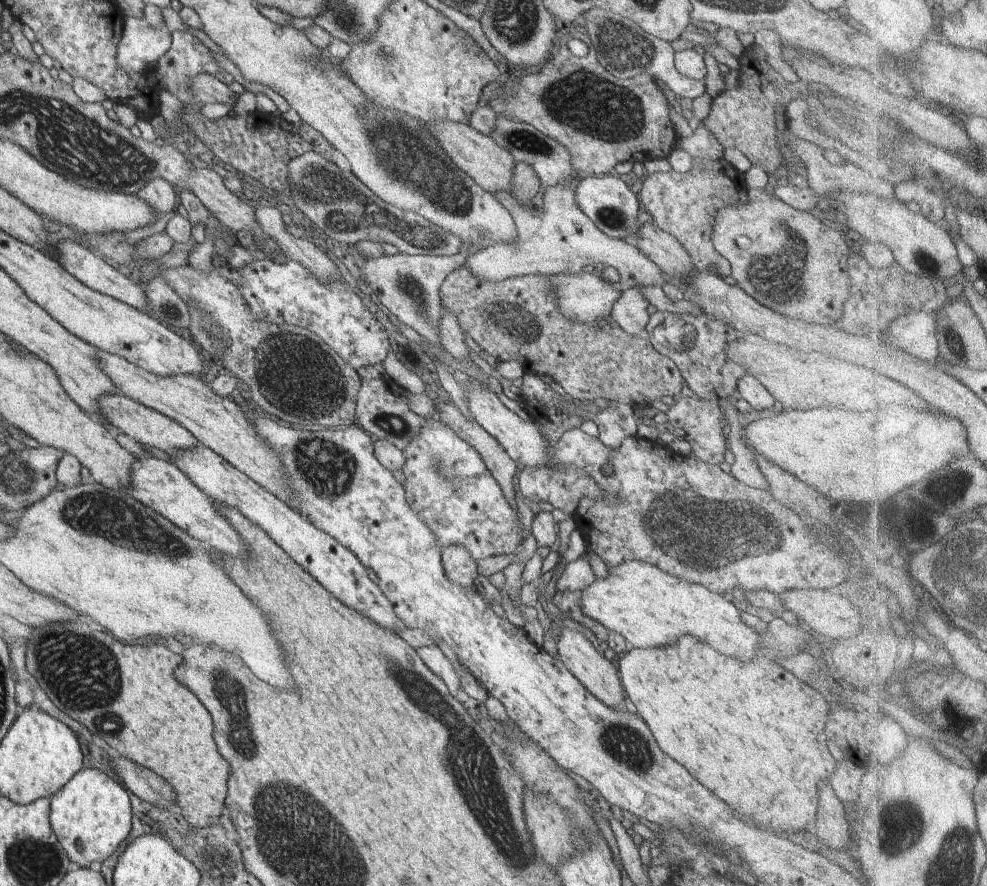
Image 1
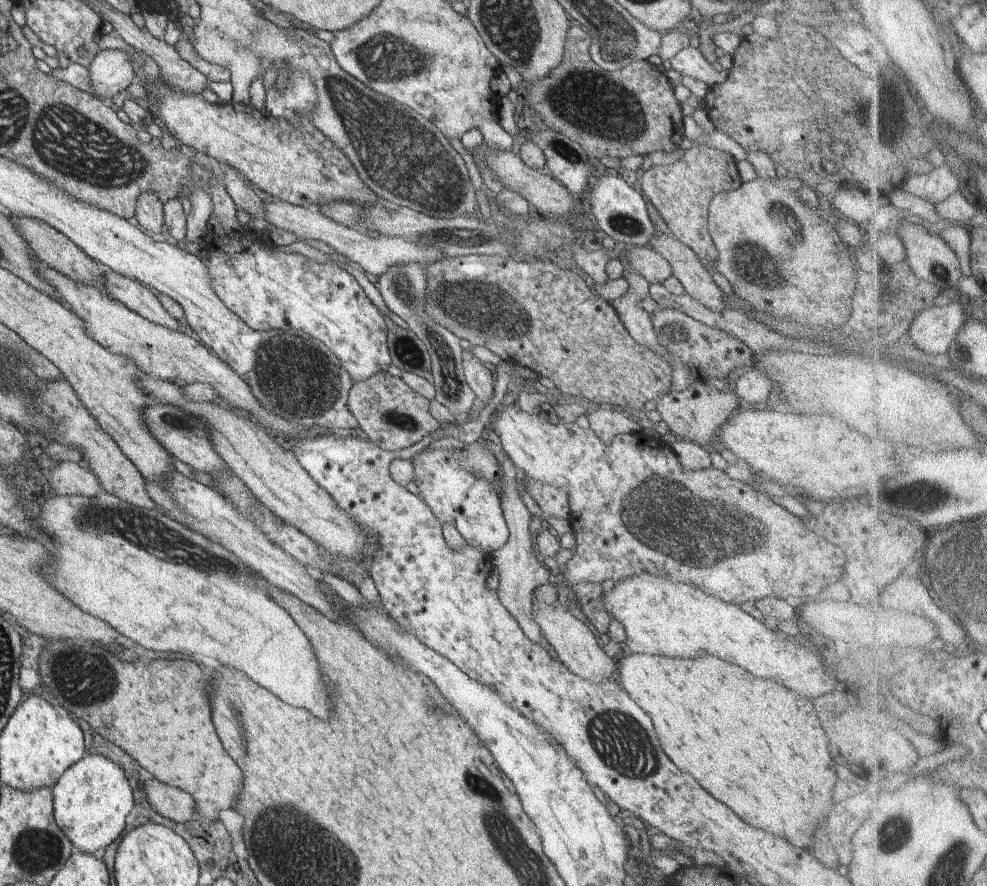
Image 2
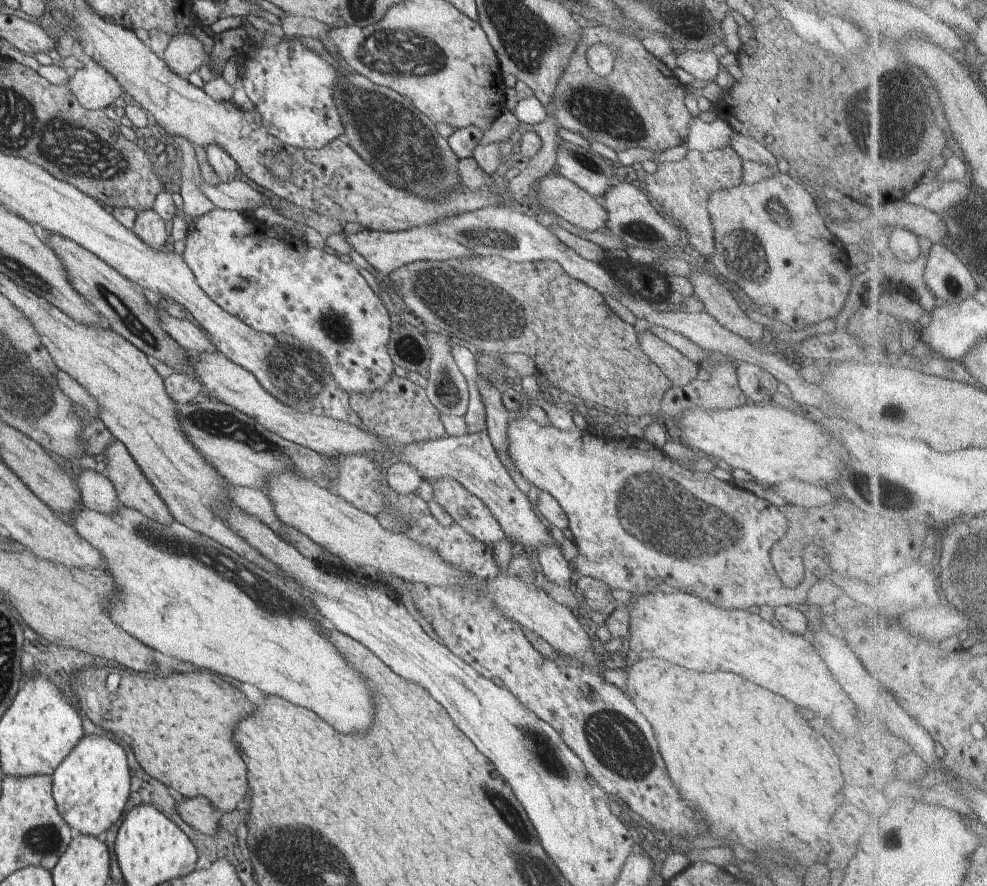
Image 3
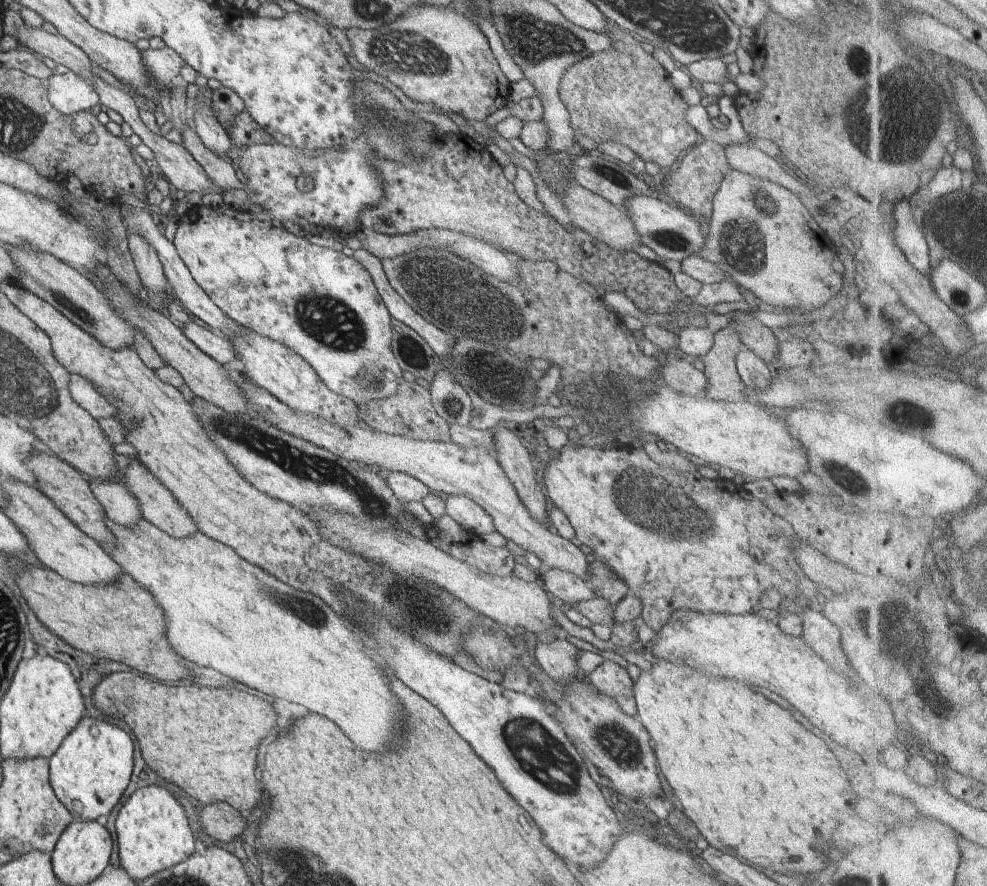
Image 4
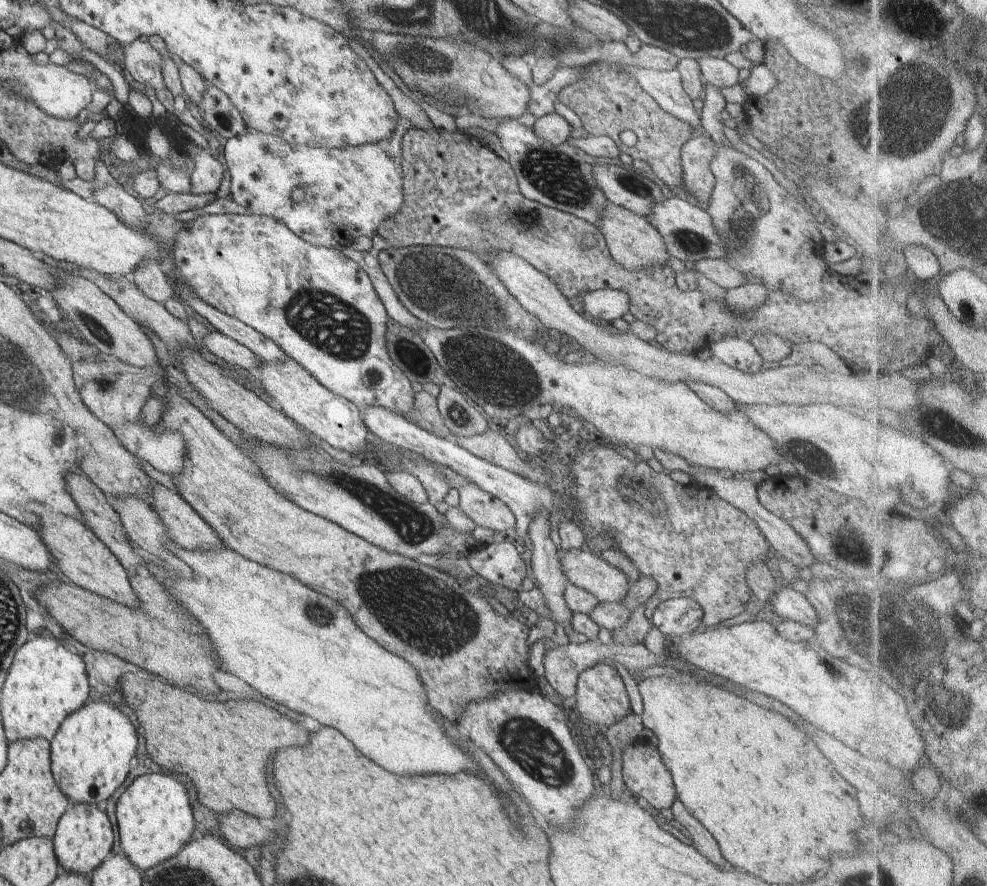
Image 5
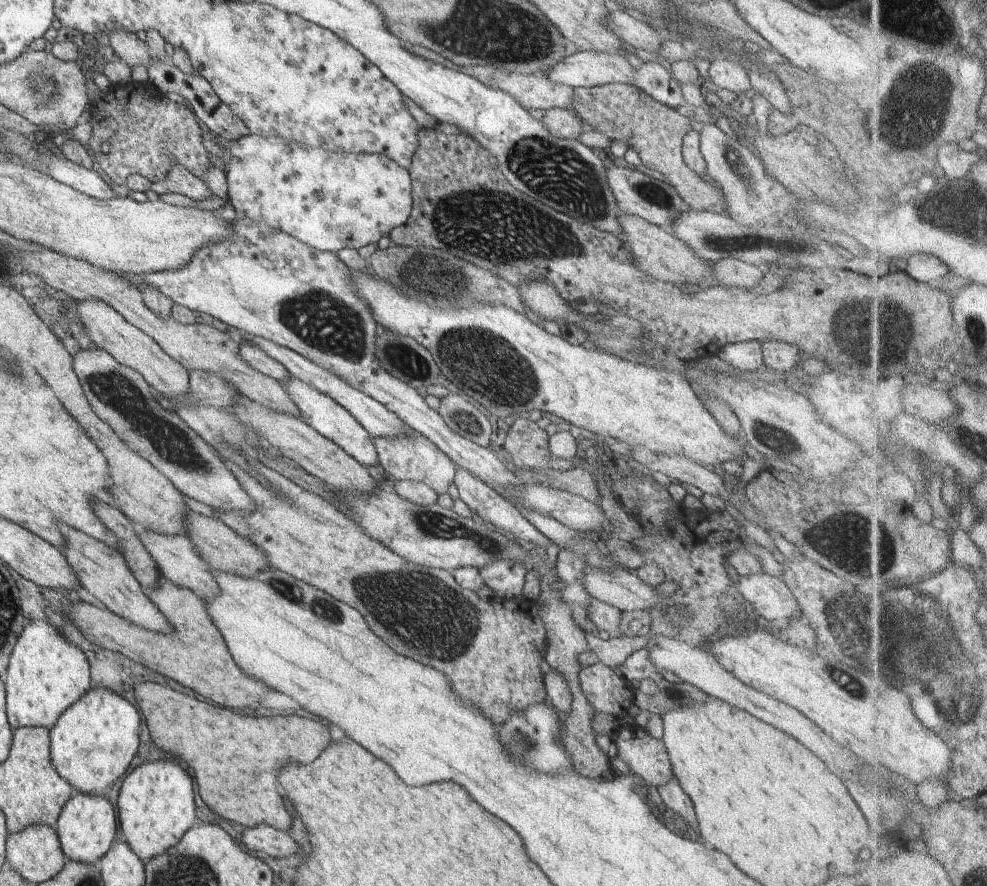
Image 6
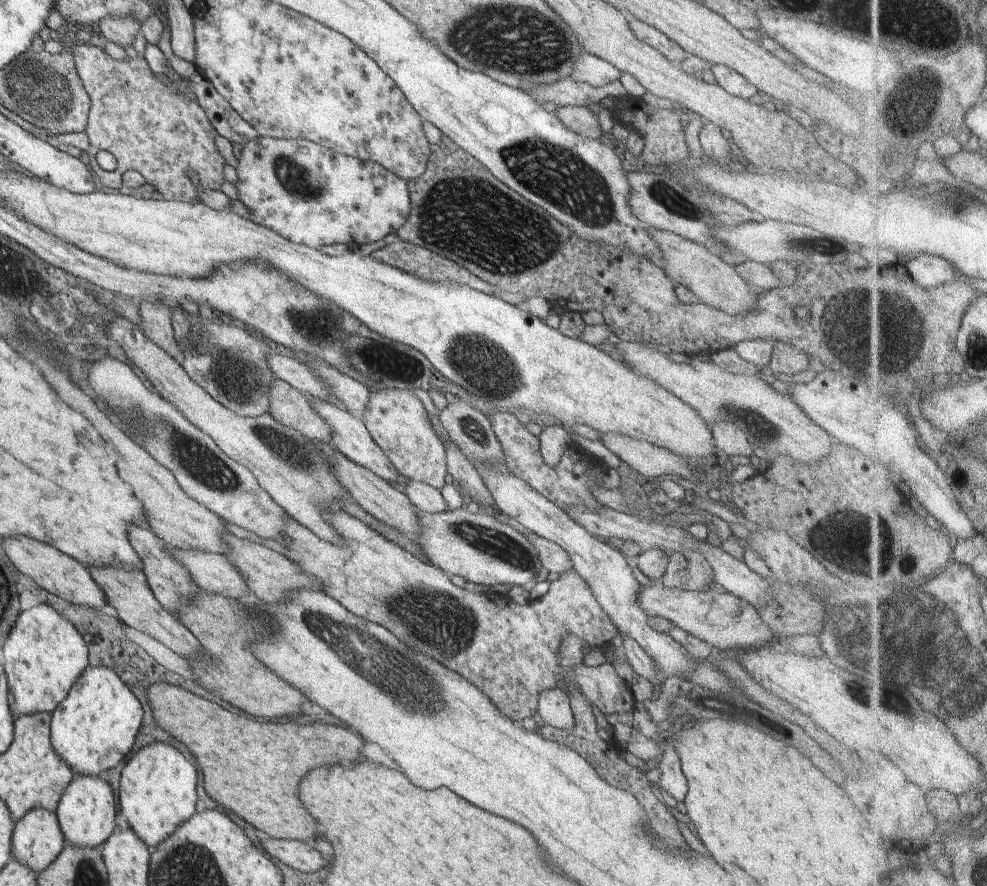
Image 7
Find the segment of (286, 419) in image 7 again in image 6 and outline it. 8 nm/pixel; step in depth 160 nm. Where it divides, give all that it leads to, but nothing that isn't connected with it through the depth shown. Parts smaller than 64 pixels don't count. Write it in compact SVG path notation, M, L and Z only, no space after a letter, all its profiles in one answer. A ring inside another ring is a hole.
M33 247L30 251L24 250L18 254L22 256L22 264L28 272L40 276L48 286L62 290L70 298L96 299L111 304L130 324L151 336L168 356L171 356L187 371L206 371L215 374L223 378L242 396L251 398L269 409L300 418L300 409L287 395L282 384L272 377L251 369L236 354L239 346L232 341L227 332L218 330L206 322L183 325L171 314L165 319L160 318L146 306L138 287L130 283L128 279L123 279L123 274L99 269L92 263L70 258L44 247Z

